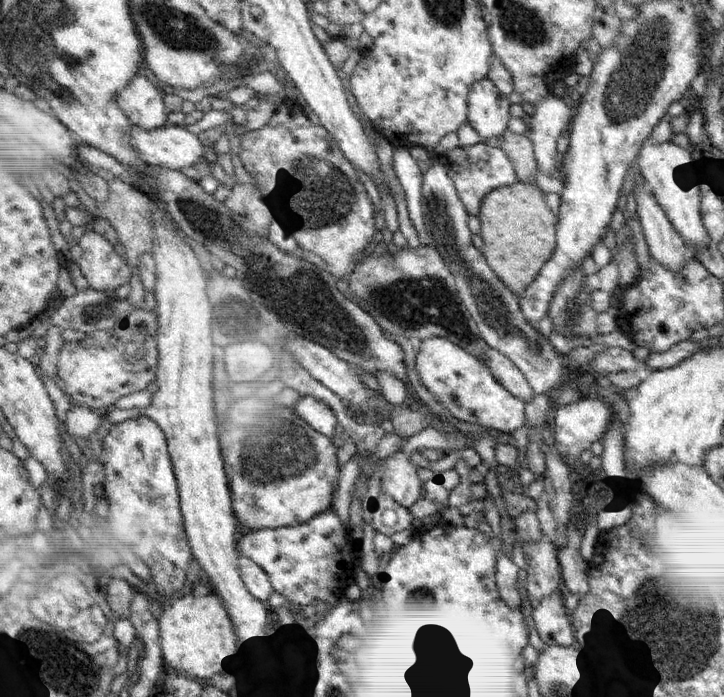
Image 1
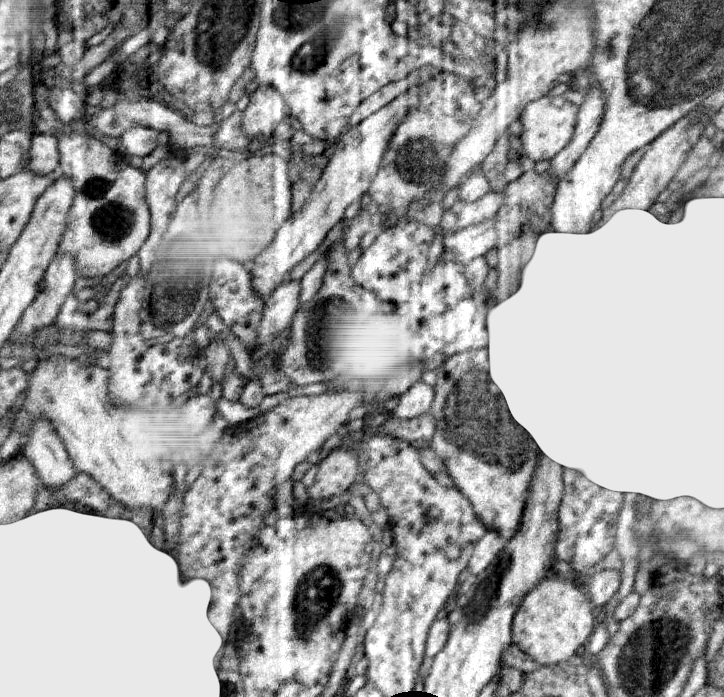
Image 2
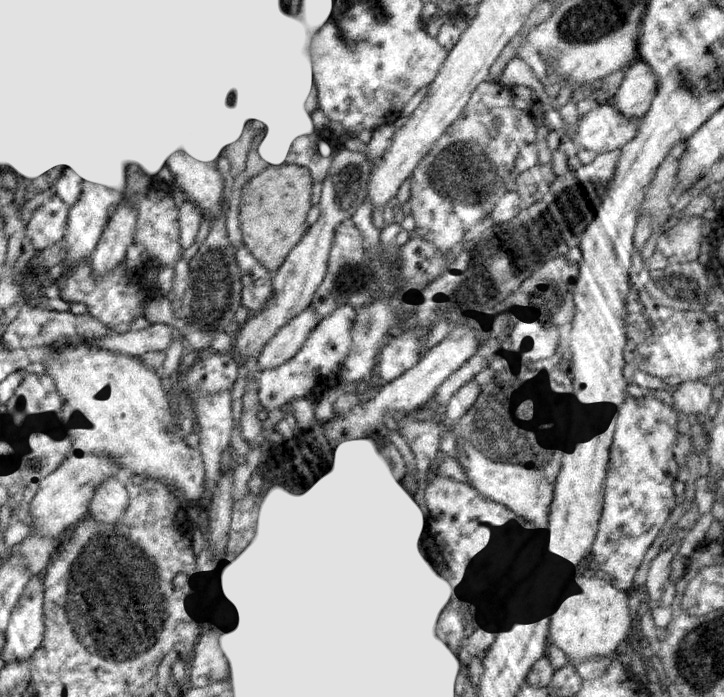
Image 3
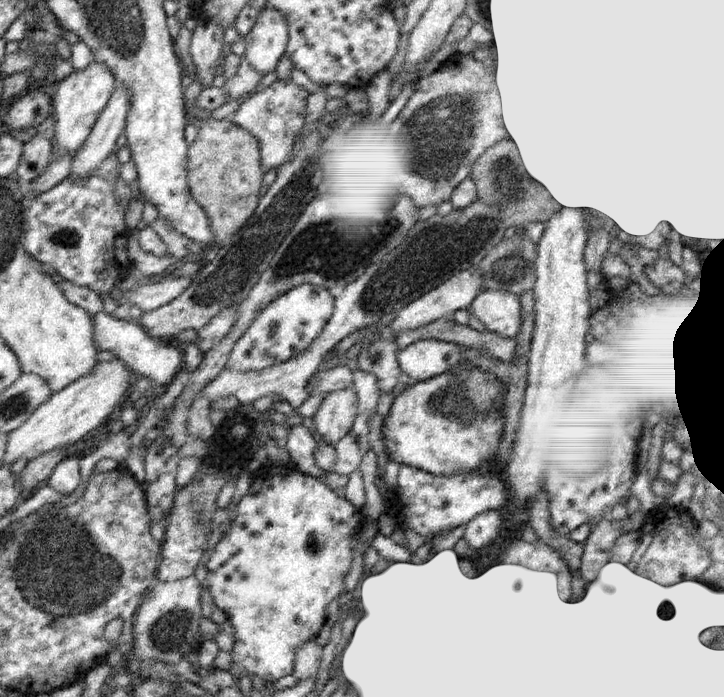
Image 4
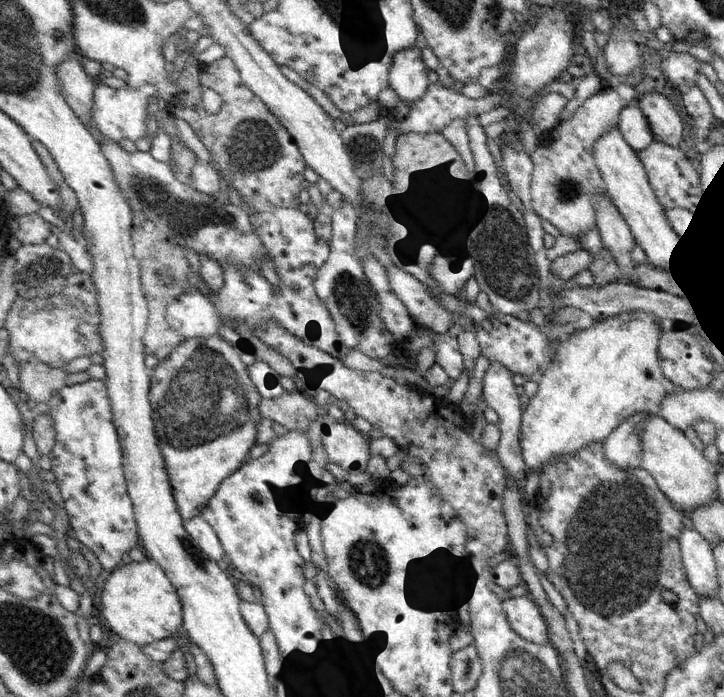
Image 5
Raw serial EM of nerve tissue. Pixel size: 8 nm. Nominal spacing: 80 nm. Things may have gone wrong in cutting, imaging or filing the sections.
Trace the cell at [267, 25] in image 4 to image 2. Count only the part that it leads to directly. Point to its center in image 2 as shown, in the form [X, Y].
[260, 118]

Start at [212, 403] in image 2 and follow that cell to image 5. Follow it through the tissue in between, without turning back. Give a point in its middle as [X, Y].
[499, 391]

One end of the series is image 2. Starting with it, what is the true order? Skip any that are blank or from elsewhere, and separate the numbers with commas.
2, 5, 3, 1, 4

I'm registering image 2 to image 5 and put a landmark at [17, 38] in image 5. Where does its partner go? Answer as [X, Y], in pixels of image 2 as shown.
[655, 48]

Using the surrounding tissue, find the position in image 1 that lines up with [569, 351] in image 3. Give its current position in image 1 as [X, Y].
[216, 372]

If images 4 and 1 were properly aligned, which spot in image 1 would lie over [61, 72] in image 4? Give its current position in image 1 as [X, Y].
[689, 139]

